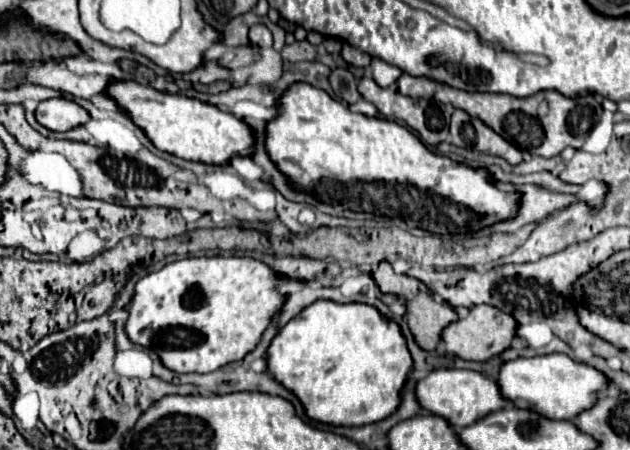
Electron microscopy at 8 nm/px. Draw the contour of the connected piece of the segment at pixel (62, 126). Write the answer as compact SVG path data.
M65 98L43 100L35 112L37 122L53 132L67 132L89 122L89 112Z

